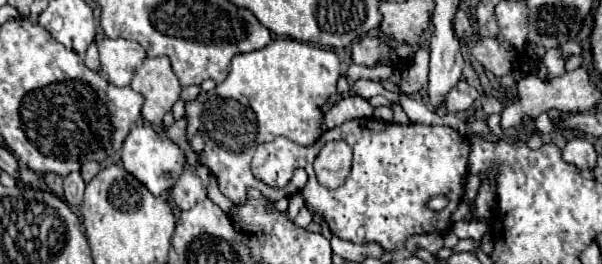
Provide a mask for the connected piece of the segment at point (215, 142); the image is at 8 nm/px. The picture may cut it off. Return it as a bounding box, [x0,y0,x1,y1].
[186,39,340,201]

